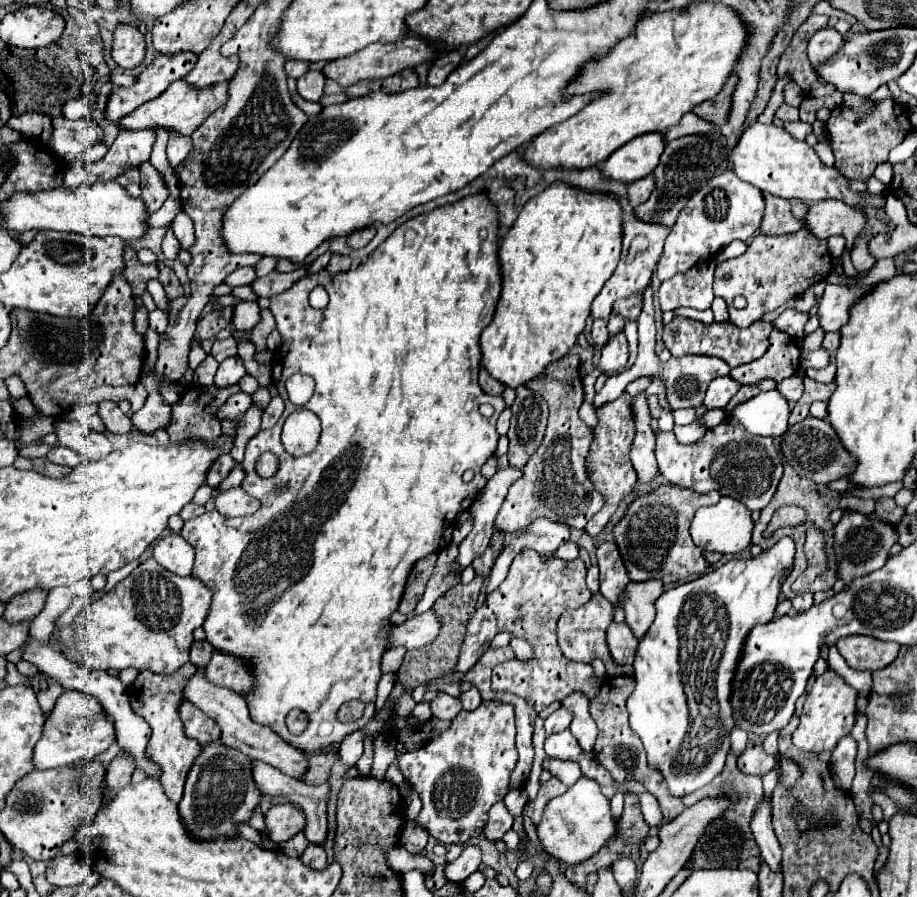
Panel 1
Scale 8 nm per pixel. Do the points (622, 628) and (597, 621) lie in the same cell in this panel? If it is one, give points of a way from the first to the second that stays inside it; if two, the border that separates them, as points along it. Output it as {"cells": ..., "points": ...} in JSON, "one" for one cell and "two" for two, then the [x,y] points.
{"cells":"two","points":[[613,621],[606,631],[606,641],[611,651],[611,656],[620,665],[632,665]]}

